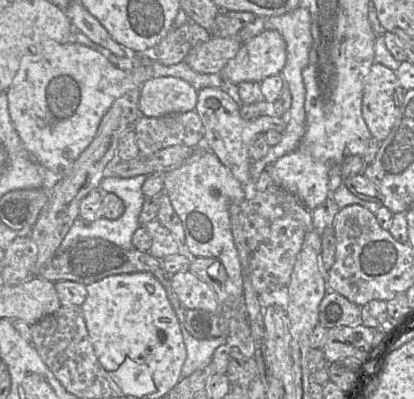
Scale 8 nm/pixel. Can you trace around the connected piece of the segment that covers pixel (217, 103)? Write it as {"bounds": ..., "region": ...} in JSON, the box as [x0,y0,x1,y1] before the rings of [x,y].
{"bounds":[195,87,287,184],"region":[[[205,87],[198,91],[195,111],[199,115],[204,128],[204,142],[211,152],[227,166],[235,178],[242,184],[252,181],[250,165],[252,160],[249,147],[258,136],[269,130],[284,133],[287,127],[286,116],[262,115],[254,119],[244,119],[240,115],[239,104],[225,91],[217,87]]]}

